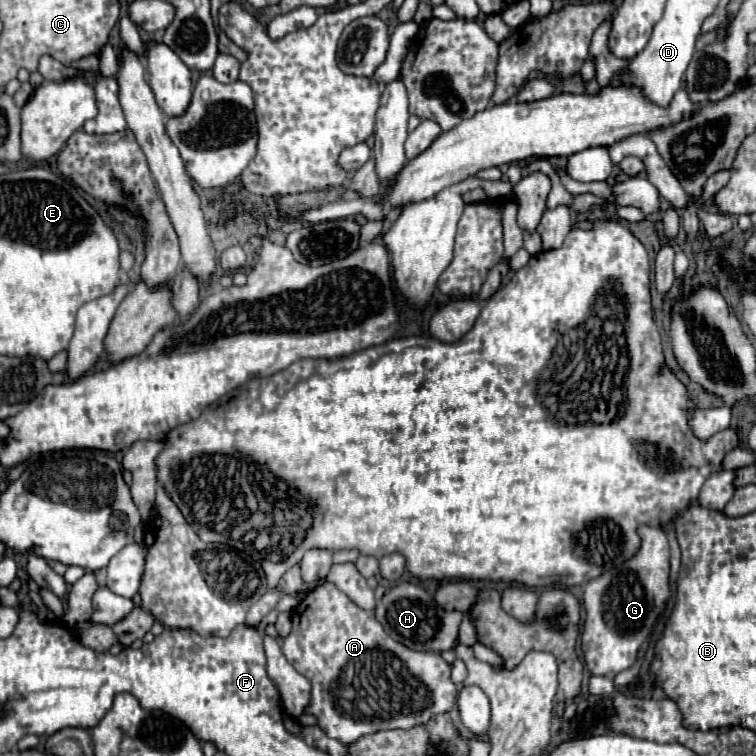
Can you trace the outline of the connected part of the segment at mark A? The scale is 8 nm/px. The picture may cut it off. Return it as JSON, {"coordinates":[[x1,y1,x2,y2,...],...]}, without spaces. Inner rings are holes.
{"coordinates":[[329,582,315,588,305,600,301,600,291,614,291,620,293,630,283,642,283,654,299,674,309,678,313,690,307,712,319,718,319,726,329,738,351,744,377,730,409,730,415,724,429,722,435,714,449,712,457,700,457,688,449,678,451,666,439,654,425,654,401,646,401,642,395,642,389,634,385,634,373,610,361,610]]}

